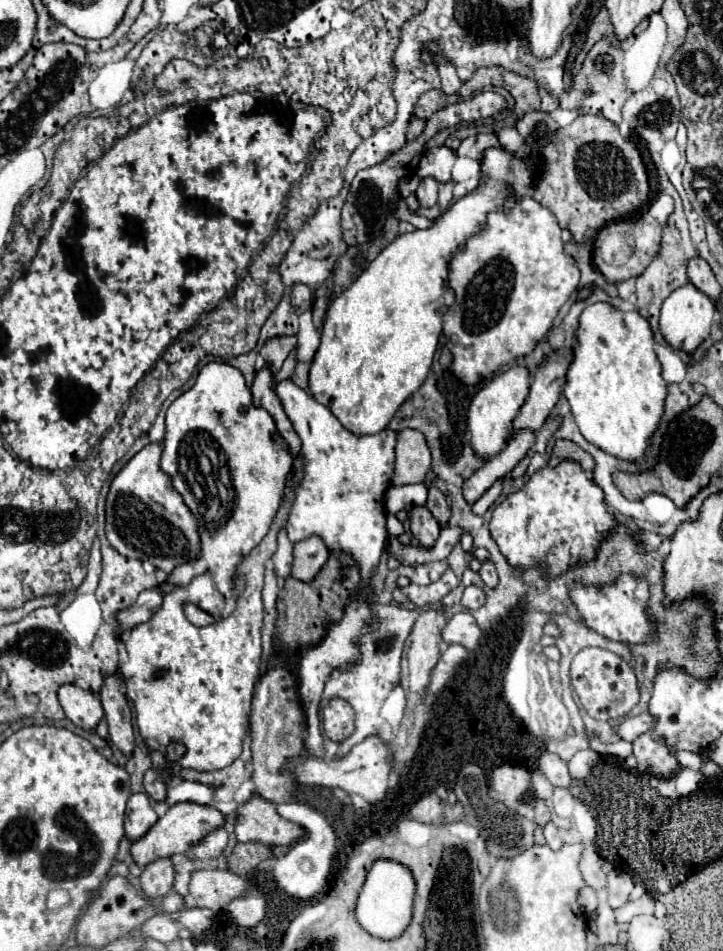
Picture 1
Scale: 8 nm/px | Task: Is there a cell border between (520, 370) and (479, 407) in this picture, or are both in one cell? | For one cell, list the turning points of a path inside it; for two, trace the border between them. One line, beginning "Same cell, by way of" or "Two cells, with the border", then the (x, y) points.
Same cell, by way of (478, 404)

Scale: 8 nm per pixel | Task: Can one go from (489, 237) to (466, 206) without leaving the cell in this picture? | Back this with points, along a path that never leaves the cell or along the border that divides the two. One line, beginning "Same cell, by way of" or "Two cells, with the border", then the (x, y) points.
Two cells, with the border (464, 249), (468, 240), (477, 236), (477, 233), (480, 233), (481, 229), (484, 228), (490, 212), (505, 212)

